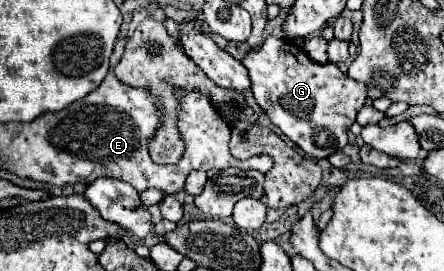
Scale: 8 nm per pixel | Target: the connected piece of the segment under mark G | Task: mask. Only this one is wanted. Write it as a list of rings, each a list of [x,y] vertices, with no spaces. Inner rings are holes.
[[[267,37],[259,49],[251,49],[241,61],[251,77],[251,89],[257,105],[267,113],[271,123],[281,129],[293,143],[297,143],[307,155],[325,159],[335,151],[341,151],[347,145],[347,131],[355,123],[355,115],[365,105],[367,87],[349,75],[341,73],[333,63],[313,63],[303,49],[295,49],[295,45],[287,39]]]

